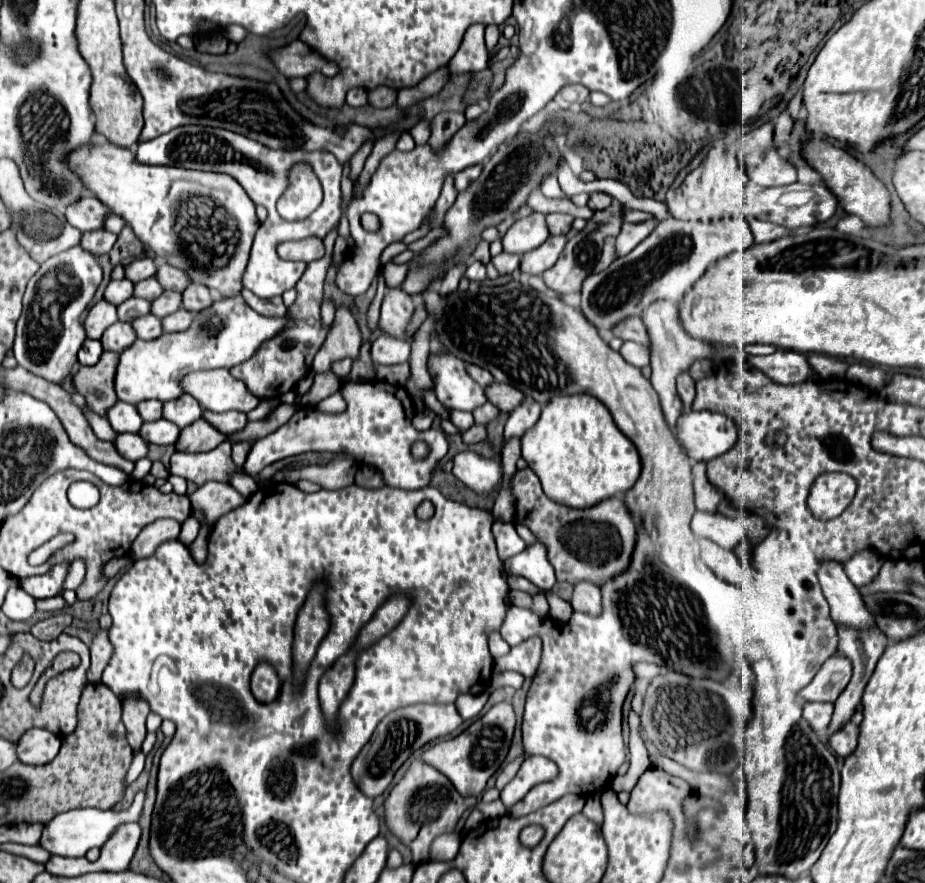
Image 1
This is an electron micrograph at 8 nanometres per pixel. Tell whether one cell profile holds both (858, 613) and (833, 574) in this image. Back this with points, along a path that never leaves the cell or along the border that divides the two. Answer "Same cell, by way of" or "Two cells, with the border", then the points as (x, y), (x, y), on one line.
Same cell, by way of (857, 614), (838, 583)

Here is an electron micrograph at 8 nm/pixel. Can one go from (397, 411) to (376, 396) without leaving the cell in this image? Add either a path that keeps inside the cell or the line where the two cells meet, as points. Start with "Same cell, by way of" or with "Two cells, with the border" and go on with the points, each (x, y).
Same cell, by way of (390, 400)

